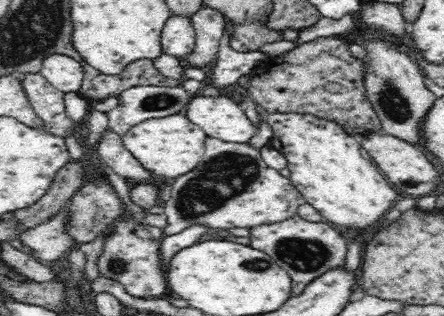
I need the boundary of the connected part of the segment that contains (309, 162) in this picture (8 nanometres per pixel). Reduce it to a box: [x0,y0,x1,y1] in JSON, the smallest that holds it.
[263,113,402,229]

